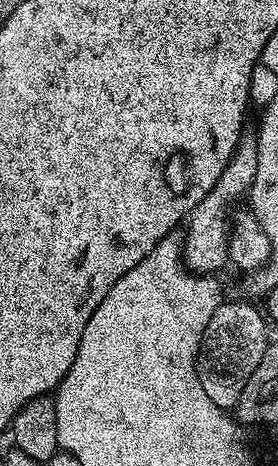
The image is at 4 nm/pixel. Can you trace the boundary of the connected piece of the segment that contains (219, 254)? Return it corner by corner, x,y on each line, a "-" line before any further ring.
240,135
239,144
229,158
225,170
221,170
221,178
217,178
217,186
205,194
205,198
191,212
185,224
183,237
183,263
189,272
201,276
219,274
223,267
228,267
227,247
231,236
231,221
239,199
246,197
257,173
258,142
254,135

